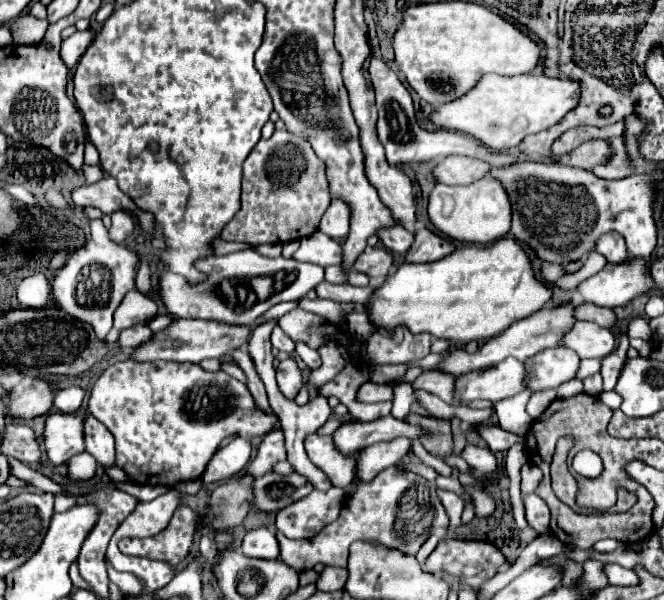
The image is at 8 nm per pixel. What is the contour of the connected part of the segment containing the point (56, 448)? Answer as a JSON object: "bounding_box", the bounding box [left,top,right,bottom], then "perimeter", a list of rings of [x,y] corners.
{"bounding_box":[41,412,85,466],"perimeter":[[[49,412],[41,444],[51,466],[67,464],[75,454],[85,450],[83,416]]]}

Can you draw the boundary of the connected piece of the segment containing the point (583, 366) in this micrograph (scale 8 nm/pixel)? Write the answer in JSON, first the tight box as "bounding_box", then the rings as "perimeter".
{"bounding_box":[575,360,599,380],"perimeter":[[[581,360],[579,370],[577,370],[577,376],[575,376],[575,378],[583,380],[585,376],[595,374],[595,372],[599,372],[599,360]]]}

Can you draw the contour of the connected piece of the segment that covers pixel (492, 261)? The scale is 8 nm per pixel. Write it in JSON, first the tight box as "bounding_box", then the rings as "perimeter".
{"bounding_box":[367,238,551,344],"perimeter":[[[501,238],[491,246],[463,246],[449,256],[429,264],[403,264],[395,274],[387,276],[381,286],[375,288],[367,302],[367,318],[375,330],[395,332],[397,326],[405,326],[411,334],[431,334],[435,338],[449,340],[453,344],[467,344],[471,340],[489,340],[501,334],[515,320],[527,318],[541,310],[551,298],[551,286],[535,278],[531,262],[523,246],[513,238]]]}

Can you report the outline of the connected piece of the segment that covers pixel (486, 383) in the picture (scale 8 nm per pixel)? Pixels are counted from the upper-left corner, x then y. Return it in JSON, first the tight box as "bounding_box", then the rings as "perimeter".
{"bounding_box":[453,358,525,404],"perimeter":[[[507,358],[499,366],[491,366],[487,370],[475,370],[455,378],[453,396],[461,404],[473,400],[499,402],[525,390],[523,380],[525,380],[523,364],[515,358]]]}

